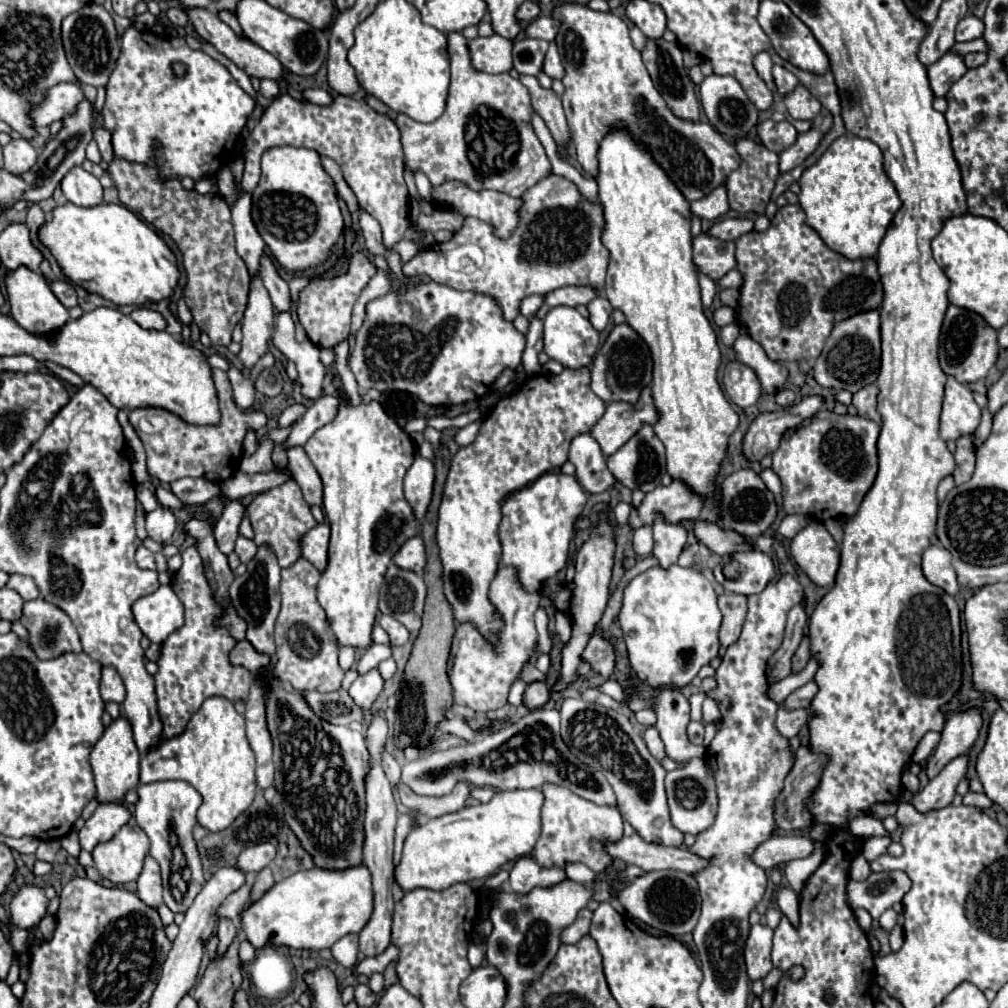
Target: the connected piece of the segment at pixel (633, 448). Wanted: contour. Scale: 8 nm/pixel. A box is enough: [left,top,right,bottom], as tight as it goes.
[608,423,666,493]

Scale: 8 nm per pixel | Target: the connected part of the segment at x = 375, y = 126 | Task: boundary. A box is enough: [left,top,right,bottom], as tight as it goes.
[244,95,409,247]

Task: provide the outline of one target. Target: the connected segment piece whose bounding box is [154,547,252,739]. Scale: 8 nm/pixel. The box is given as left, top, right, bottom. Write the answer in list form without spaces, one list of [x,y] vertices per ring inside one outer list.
[[[188,547],[182,553],[182,567],[172,577],[172,589],[184,605],[186,623],[174,631],[162,643],[162,655],[158,659],[156,695],[158,711],[164,723],[162,739],[176,737],[184,731],[188,719],[200,709],[202,701],[208,697],[226,697],[230,703],[246,701],[252,685],[252,675],[244,667],[232,667],[228,661],[228,651],[234,647],[234,639],[224,627],[214,627],[214,617],[220,613],[212,599],[212,591],[204,577],[202,559],[196,547]]]

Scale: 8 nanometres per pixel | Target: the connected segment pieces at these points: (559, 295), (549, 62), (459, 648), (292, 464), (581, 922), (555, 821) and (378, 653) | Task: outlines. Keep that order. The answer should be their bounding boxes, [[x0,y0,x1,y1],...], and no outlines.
[[534,285,598,319],[544,41,564,79],[448,567,540,711],[288,447,324,507],[560,909,592,943],[534,785,624,873],[356,643,392,673]]

